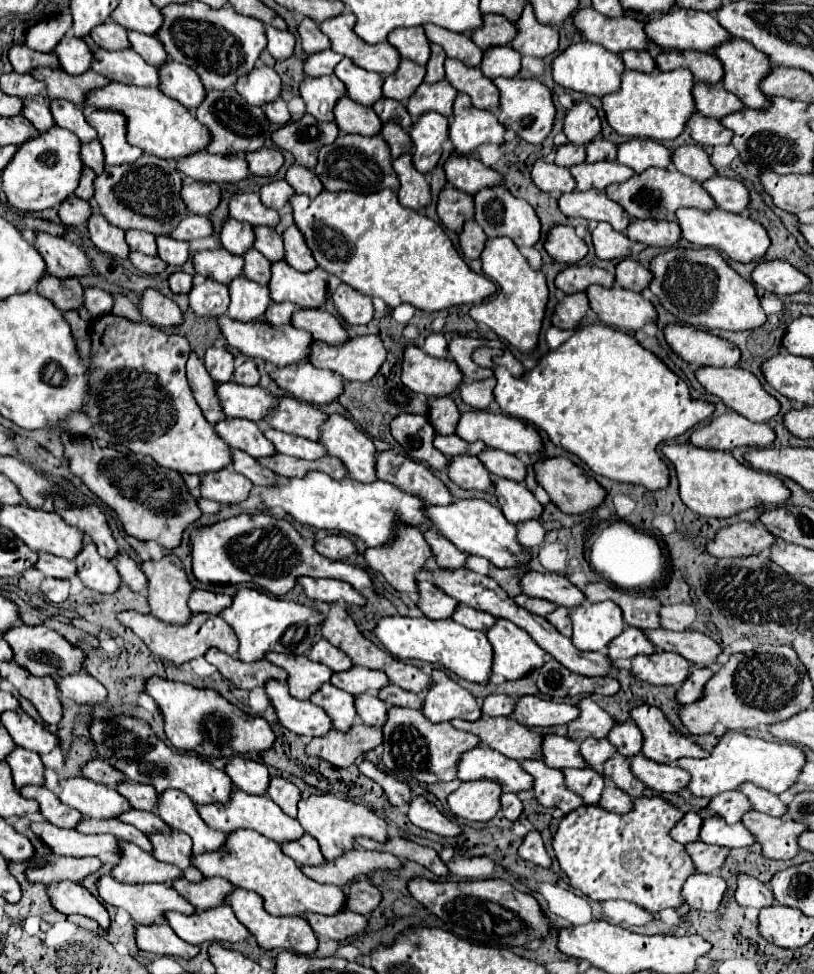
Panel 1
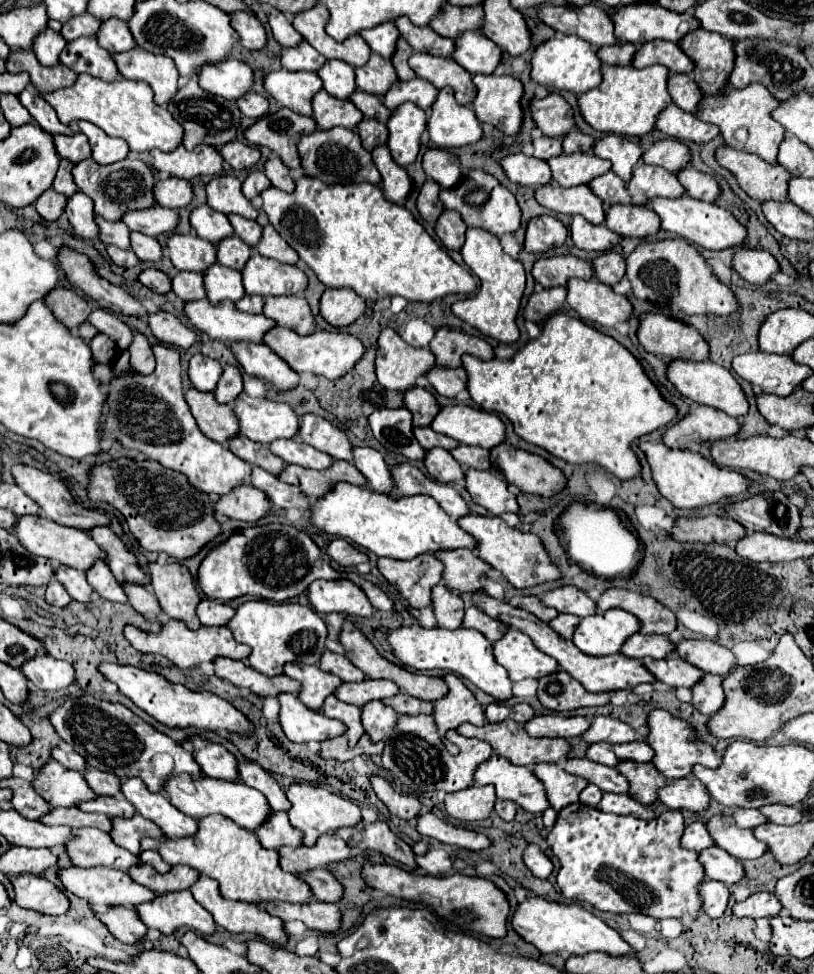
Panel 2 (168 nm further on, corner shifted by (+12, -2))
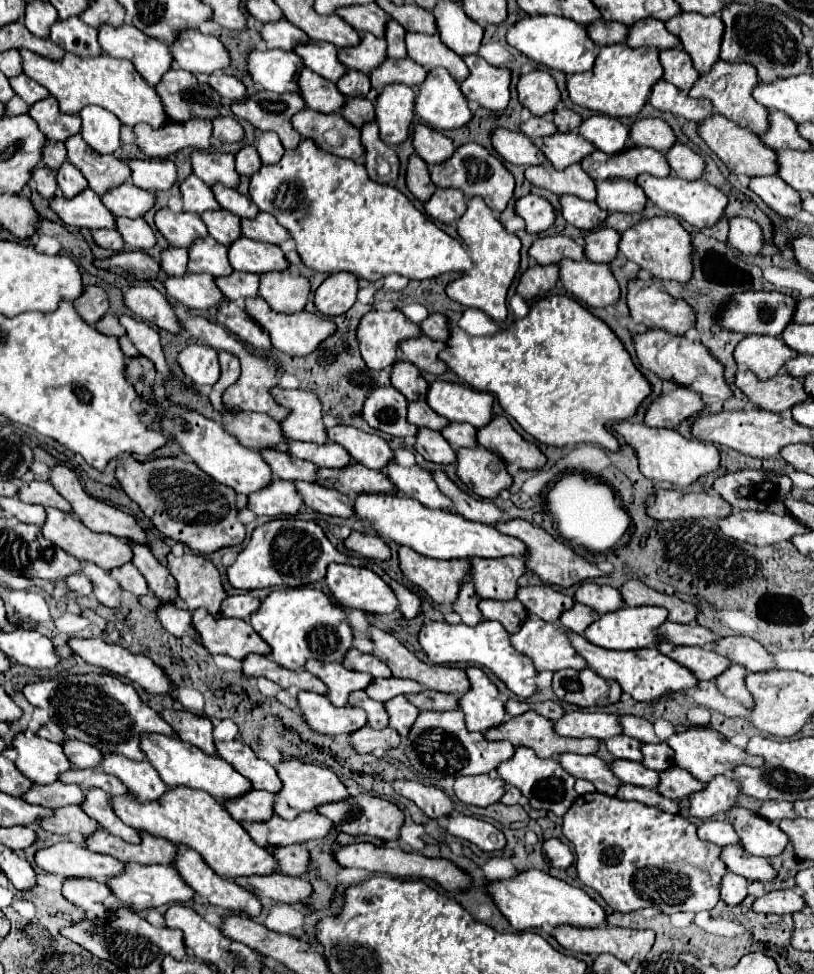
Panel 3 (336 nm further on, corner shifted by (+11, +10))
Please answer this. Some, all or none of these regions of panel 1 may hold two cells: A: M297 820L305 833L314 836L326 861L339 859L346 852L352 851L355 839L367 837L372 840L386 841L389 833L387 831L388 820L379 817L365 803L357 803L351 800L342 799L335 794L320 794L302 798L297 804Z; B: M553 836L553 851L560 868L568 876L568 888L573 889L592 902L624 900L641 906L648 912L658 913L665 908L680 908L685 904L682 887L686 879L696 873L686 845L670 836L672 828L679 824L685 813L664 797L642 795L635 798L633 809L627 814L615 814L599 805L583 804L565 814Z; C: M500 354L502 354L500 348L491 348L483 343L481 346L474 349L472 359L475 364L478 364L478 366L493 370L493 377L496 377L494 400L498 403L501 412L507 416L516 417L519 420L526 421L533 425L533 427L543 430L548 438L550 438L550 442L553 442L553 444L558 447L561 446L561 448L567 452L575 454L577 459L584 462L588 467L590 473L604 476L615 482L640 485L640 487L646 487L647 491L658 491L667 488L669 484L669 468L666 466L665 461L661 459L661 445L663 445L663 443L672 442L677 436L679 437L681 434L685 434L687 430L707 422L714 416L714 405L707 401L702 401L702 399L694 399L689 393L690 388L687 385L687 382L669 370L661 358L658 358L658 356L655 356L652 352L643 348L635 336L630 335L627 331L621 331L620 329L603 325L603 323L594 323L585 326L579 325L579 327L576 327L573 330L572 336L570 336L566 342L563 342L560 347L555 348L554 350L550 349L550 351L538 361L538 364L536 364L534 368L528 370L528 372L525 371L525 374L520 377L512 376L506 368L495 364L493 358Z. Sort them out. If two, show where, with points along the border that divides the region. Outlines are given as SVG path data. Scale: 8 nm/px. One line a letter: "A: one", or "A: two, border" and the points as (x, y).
A: one
B: one
C: one

